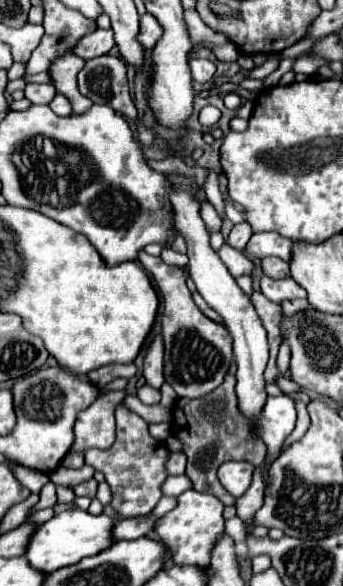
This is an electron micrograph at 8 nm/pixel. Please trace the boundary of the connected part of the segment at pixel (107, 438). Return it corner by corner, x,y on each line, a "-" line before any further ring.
110,391
84,409
74,425
74,443
70,453
88,449
108,449
114,443
114,409
124,399
124,391

